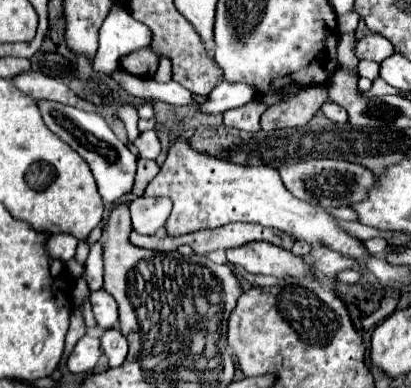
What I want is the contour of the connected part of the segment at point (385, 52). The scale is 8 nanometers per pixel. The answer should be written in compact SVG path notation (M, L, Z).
M365 35L363 39L355 41L353 51L357 59L369 59L369 61L381 63L383 59L393 55L393 45L381 35Z

